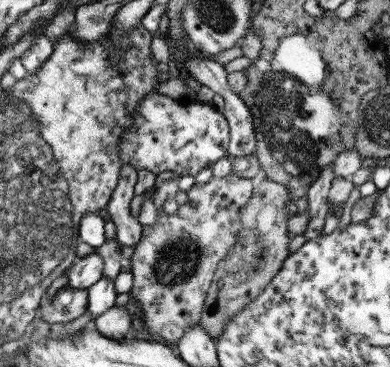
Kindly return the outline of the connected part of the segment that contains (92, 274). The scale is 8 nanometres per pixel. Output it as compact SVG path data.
M90 254L78 259L69 273L68 287L75 290L89 290L105 276L105 261L100 254Z

